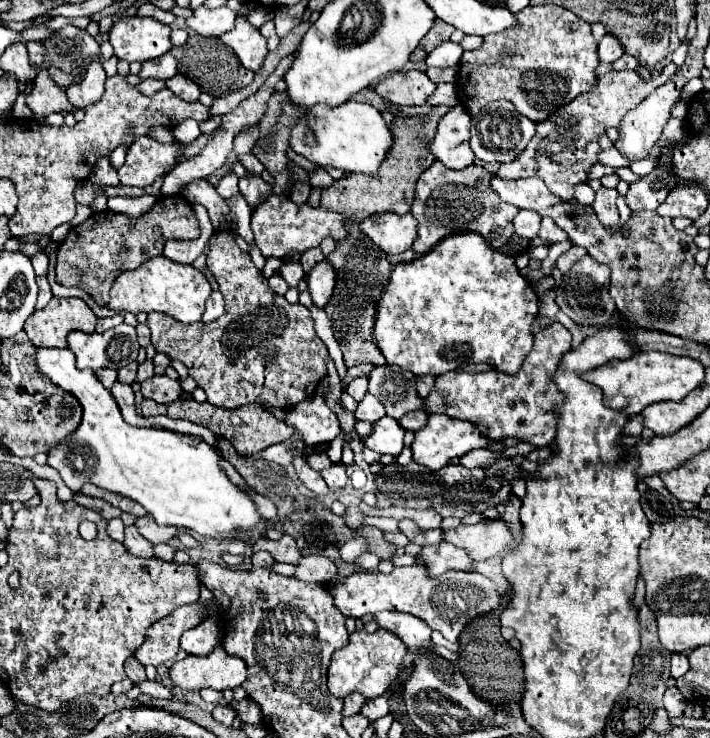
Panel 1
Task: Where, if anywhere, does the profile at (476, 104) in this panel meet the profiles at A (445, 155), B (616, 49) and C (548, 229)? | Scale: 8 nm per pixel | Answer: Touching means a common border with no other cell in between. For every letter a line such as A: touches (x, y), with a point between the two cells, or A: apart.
A: touches (465, 109)
B: touches (597, 53)
C: apart

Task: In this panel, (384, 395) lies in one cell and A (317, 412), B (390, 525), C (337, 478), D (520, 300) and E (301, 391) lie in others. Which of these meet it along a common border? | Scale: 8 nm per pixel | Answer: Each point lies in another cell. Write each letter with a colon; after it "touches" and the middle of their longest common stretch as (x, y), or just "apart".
A: apart
B: apart
C: apart
D: touches (403, 368)
E: apart

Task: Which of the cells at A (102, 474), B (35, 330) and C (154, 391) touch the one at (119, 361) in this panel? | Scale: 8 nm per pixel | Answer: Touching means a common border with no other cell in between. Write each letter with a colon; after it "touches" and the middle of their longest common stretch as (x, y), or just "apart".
A: touches (75, 361)
B: touches (80, 331)
C: apart

